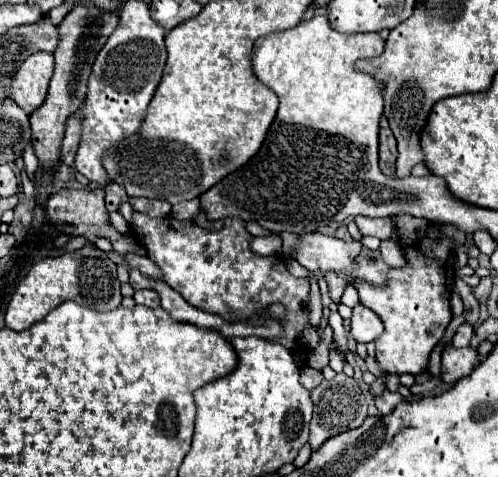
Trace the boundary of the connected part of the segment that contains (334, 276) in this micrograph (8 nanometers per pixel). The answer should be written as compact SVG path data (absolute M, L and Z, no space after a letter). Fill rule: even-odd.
M326 273L324 277L326 277L326 281L328 281L332 301L340 303L340 297L342 297L342 293L344 293L346 285L348 285L348 283L346 283L346 277L344 277L342 273Z

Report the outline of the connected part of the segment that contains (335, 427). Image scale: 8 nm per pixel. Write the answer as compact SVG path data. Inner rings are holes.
M338 373L332 381L324 379L318 387L310 391L310 395L314 401L314 415L310 421L310 439L308 439L312 451L318 451L320 445L330 437L360 427L362 421L368 417L368 405L358 381L344 373Z

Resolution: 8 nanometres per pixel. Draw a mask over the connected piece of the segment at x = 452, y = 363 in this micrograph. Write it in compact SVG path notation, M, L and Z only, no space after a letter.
M448 345L442 353L442 375L440 379L444 383L456 383L472 373L472 369L480 363L478 351L464 347L464 349L454 349Z

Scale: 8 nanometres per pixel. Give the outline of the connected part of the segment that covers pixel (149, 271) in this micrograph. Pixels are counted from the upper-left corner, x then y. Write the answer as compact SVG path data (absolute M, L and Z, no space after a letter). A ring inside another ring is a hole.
M128 253L128 255L124 255L124 259L128 261L128 265L132 269L138 269L140 273L144 273L144 275L148 275L152 279L160 279L160 271L156 269L156 265L152 265L152 261L148 257L138 257L134 253Z

